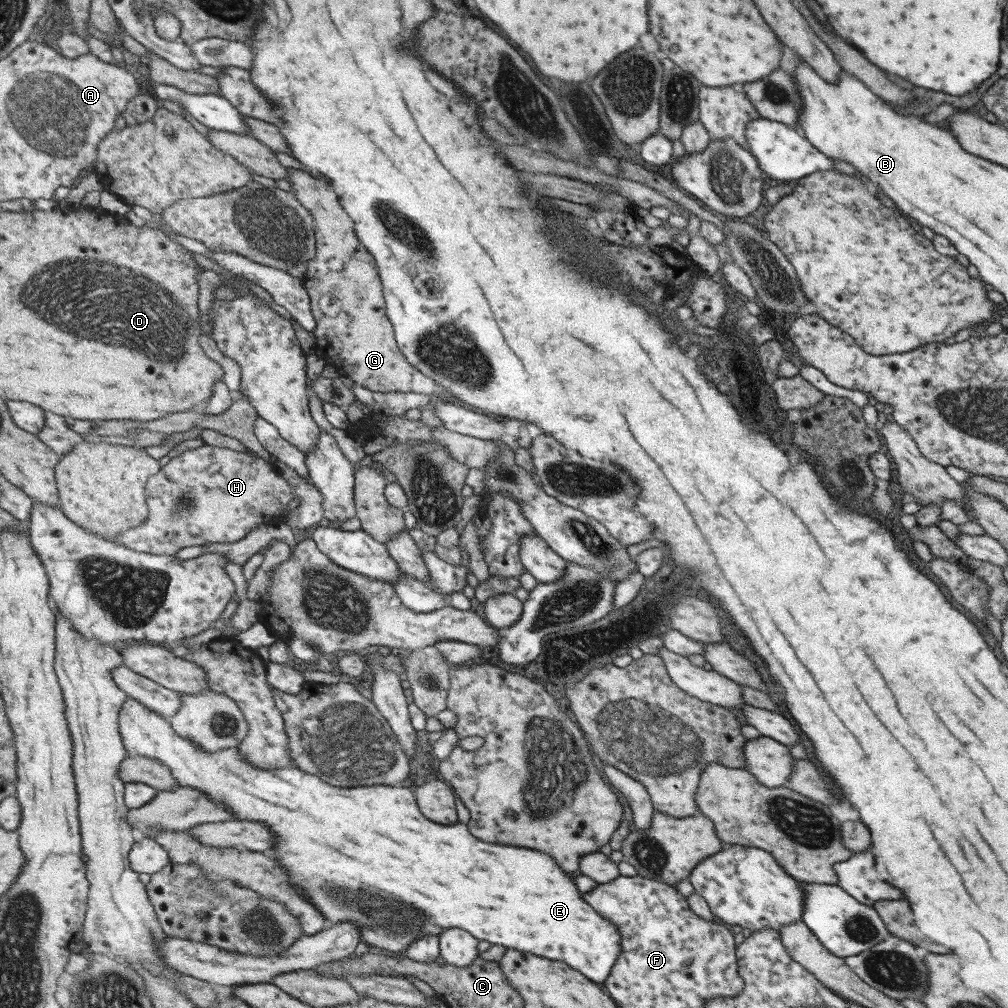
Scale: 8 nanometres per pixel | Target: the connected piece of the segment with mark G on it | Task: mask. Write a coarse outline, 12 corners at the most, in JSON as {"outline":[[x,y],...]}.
{"outline":[[288,181],[316,220],[315,353],[375,392],[441,395],[405,358],[374,256],[334,190]]}

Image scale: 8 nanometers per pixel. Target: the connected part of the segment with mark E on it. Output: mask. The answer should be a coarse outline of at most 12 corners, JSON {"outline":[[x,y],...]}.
{"outline":[[128,697],[129,756],[277,834],[331,926],[566,962],[622,951],[546,852],[339,788],[206,751]]}

